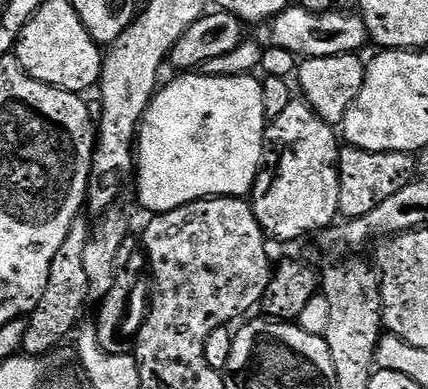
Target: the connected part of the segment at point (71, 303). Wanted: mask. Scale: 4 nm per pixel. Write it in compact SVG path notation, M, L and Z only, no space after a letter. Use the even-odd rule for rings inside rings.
M83 214L72 221L71 231L67 234L55 258L51 262L51 275L48 276L47 288L43 298L28 315L27 331L24 332L21 350L24 355L40 357L48 355L69 332L70 334L80 323L81 312L89 302L89 281L83 263L84 249L91 233L90 219Z

